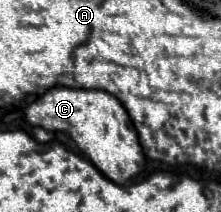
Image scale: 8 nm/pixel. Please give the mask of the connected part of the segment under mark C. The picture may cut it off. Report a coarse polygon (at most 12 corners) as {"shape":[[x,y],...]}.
{"shape":[[54,87],[23,115],[118,185],[146,171],[122,103]]}

